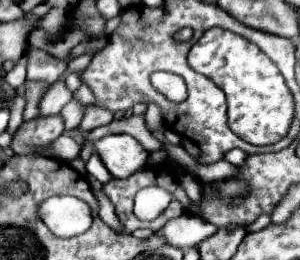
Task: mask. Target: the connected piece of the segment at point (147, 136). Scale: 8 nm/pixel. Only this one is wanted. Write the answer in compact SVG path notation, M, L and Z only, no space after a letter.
M130 116L130 118L122 118L122 120L112 120L110 124L106 126L100 126L100 128L94 128L92 132L86 134L86 142L82 146L82 152L80 152L80 158L88 160L90 154L92 154L92 142L102 138L102 136L108 136L108 134L130 134L132 138L136 138L146 152L154 152L154 150L160 150L164 148L162 142L150 134L150 130L146 128L146 122L144 122L144 116Z

